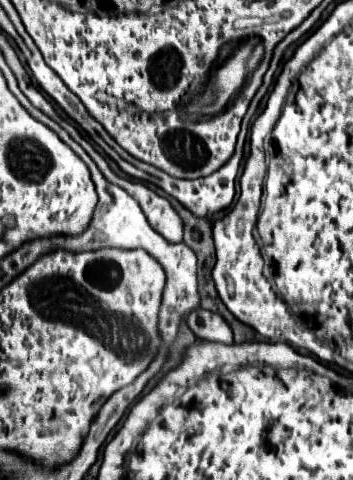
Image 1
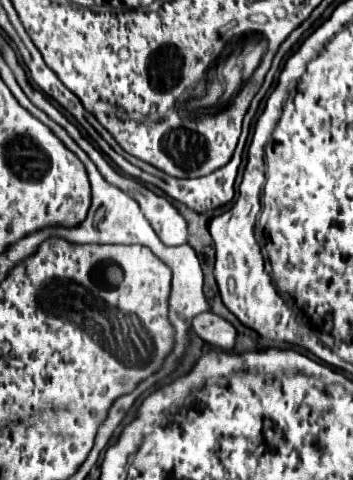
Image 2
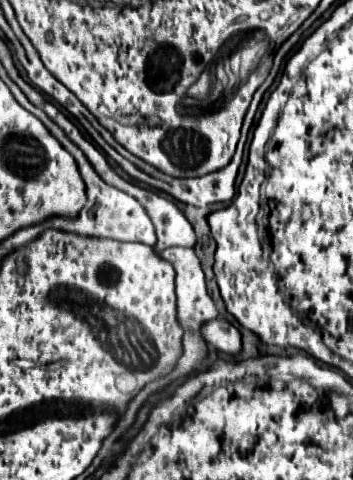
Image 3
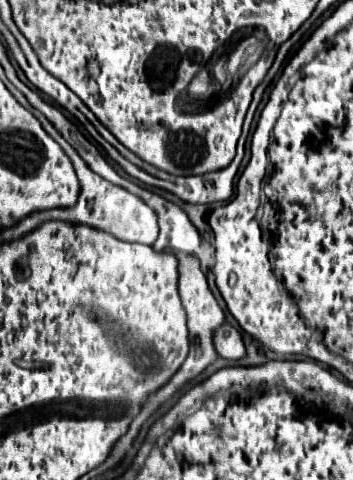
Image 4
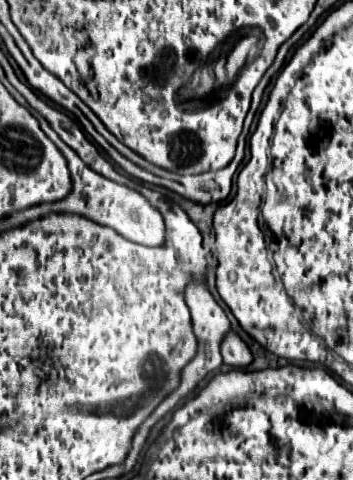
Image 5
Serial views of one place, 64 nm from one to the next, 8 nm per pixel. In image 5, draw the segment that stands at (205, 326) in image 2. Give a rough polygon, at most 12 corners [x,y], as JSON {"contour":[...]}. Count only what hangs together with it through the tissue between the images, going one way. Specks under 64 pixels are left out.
{"contour":[[236,332],[220,344],[224,364],[244,368],[252,362],[248,346]]}

